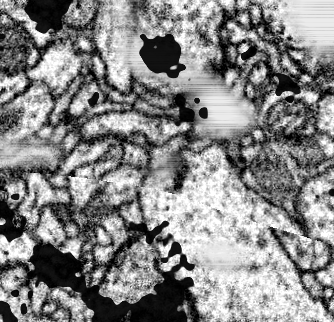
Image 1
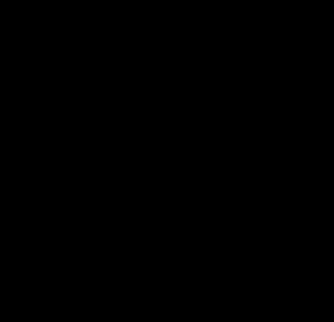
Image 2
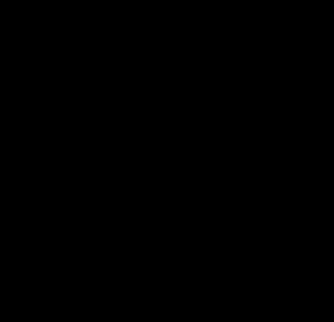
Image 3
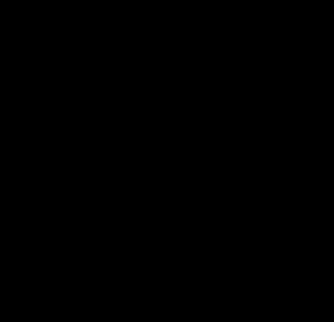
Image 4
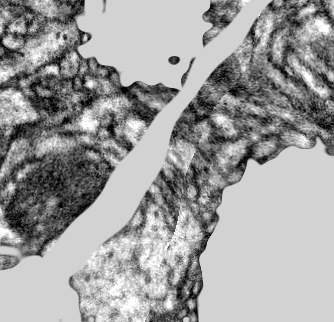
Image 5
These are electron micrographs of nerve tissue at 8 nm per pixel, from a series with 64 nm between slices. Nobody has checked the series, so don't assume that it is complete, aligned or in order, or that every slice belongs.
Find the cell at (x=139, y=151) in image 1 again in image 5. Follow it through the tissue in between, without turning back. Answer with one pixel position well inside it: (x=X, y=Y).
(x=226, y=128)

